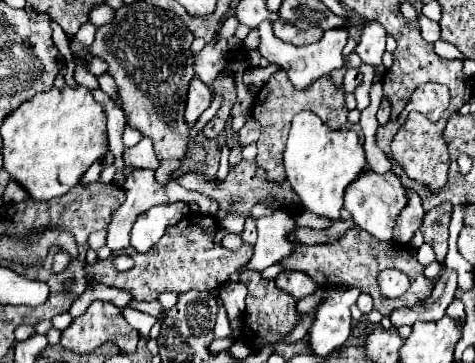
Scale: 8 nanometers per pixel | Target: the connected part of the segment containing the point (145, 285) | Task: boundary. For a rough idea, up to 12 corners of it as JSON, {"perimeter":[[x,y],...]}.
{"perimeter":[[187,215],[135,267],[85,265],[87,281],[155,301],[163,291],[209,291],[247,265],[253,247],[213,243],[217,223]]}

